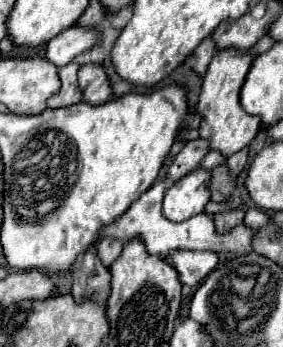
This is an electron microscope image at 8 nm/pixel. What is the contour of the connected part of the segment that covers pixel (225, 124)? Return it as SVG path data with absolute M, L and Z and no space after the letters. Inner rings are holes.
M225 51L225 55L215 55L211 59L207 73L203 77L201 97L197 105L197 113L201 115L199 133L203 139L209 141L209 149L219 151L225 159L247 147L255 139L261 127L261 119L245 113L239 103L239 91L251 63L253 63L253 55L249 51L245 51L245 55L237 55L235 51Z

